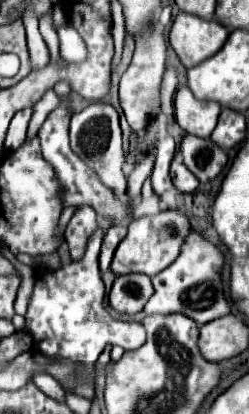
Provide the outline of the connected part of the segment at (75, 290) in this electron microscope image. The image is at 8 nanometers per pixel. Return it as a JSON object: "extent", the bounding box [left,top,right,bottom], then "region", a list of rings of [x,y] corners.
{"extent":[24,217,146,369],"region":[[[100,217],[100,225],[90,235],[82,259],[76,259],[58,271],[46,273],[38,277],[38,281],[34,283],[24,319],[26,319],[26,329],[30,331],[34,341],[34,349],[38,353],[46,357],[70,359],[92,369],[106,345],[120,345],[122,349],[138,349],[146,341],[146,331],[140,323],[118,321],[104,307],[106,289],[98,269],[98,253],[108,227],[110,223],[104,221],[104,217]]]}

